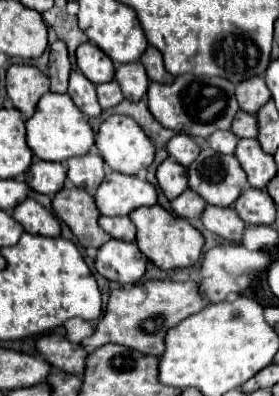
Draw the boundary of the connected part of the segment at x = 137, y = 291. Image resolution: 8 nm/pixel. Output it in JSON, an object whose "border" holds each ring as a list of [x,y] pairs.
{"border":[[[148,280],[134,284],[130,288],[118,288],[110,292],[110,300],[106,306],[106,316],[96,324],[94,334],[82,340],[88,352],[100,348],[104,344],[120,344],[142,354],[160,356],[164,350],[164,336],[168,328],[176,326],[184,318],[200,312],[208,302],[200,296],[194,280],[188,282],[168,282],[168,280]]]}

